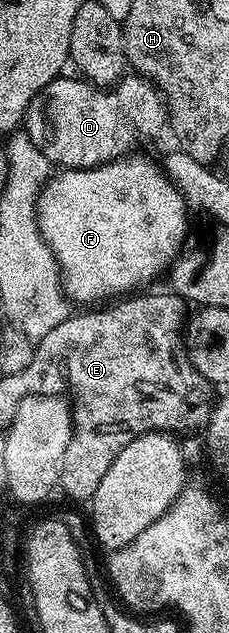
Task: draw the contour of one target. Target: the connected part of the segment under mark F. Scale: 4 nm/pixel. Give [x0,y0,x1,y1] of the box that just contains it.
[39,156,188,303]

